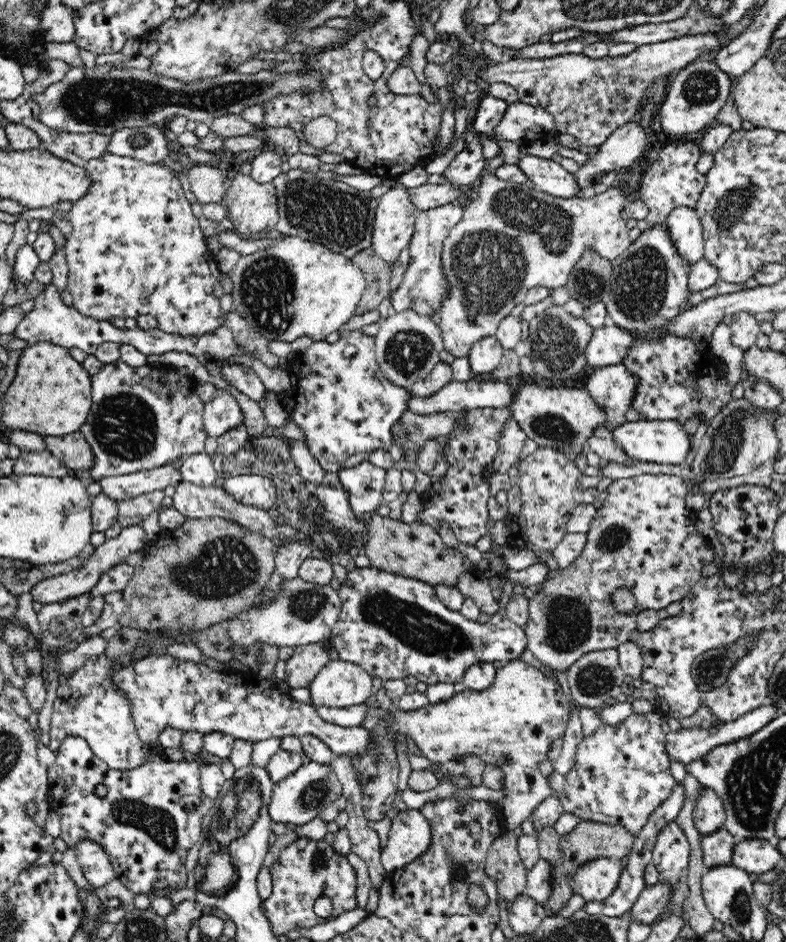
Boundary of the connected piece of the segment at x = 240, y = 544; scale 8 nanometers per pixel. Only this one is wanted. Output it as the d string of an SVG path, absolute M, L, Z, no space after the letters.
M220 517L186 519L175 530L160 531L158 538L147 541L142 548L142 563L134 567L132 578L124 587L122 594L127 610L120 616L118 625L142 631L194 629L200 632L232 618L258 600L275 569L274 547L270 539Z

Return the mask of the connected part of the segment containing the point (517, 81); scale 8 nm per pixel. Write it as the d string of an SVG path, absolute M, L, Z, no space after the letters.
M714 33L697 34L664 42L654 42L637 46L629 54L604 58L590 58L580 54L560 54L552 58L516 58L506 63L490 64L475 71L472 75L480 88L489 84L504 83L516 89L518 101L546 109L554 117L554 128L559 133L570 134L578 139L582 146L600 146L602 142L619 126L624 126L639 112L645 90L653 80L666 77L681 71L690 63L699 60L700 54L718 46L718 37Z

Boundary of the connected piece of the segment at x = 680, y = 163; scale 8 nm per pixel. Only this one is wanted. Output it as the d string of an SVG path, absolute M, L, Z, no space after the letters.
M694 142L672 143L660 152L658 162L652 164L644 176L642 176L642 184L640 184L640 199L646 203L649 212L645 217L646 222L650 226L659 223L665 223L665 219L672 213L674 208L678 206L695 207L705 188L705 176L698 174L696 171L696 163L703 154L701 146Z

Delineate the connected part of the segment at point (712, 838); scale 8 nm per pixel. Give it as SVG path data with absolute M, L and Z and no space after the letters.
M720 826L712 834L702 836L703 863L707 868L718 864L730 864L738 840L725 826Z

